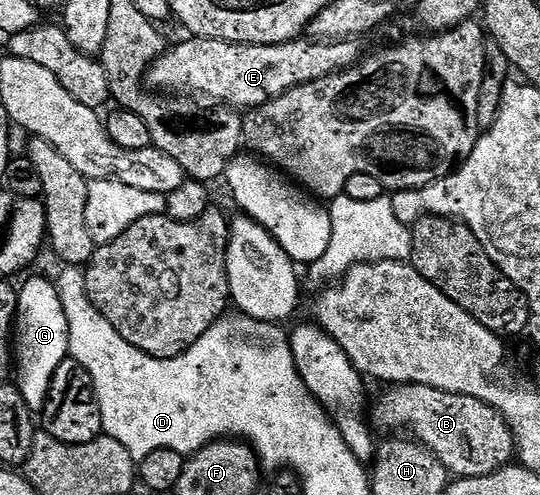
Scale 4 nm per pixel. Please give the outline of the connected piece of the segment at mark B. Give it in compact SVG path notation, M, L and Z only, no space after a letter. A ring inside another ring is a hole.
M391 384L378 397L374 405L374 419L372 421L382 429L407 429L409 436L434 453L434 458L447 469L455 478L479 477L492 475L492 471L502 469L515 460L514 433L508 427L499 413L488 403L468 395L456 395L448 391L440 391L436 387L427 385Z

